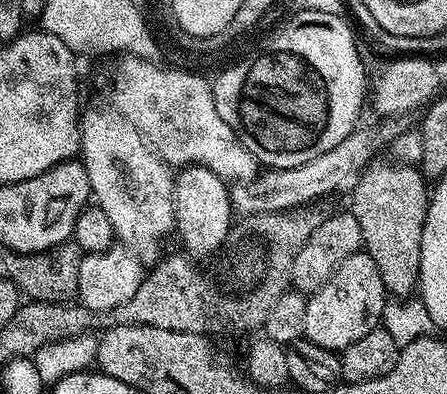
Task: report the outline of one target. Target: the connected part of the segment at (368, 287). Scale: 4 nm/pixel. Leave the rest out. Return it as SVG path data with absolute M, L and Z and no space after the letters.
M368 252L351 254L351 258L331 274L328 282L308 297L304 339L340 354L351 342L359 342L363 334L371 334L371 330L378 328L386 303L383 278L379 278L379 270Z

